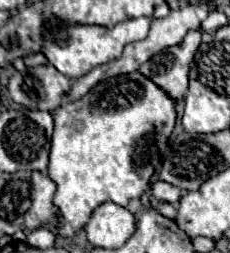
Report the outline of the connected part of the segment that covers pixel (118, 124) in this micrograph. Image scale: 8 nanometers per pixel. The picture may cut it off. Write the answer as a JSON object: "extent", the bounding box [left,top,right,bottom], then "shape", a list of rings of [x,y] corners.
{"extent":[47,71,175,237],"shape":[[[139,71],[105,79],[95,85],[83,99],[65,101],[63,105],[59,105],[53,111],[55,131],[51,139],[47,169],[49,177],[57,183],[55,205],[61,213],[59,233],[65,237],[75,235],[79,229],[85,227],[93,209],[105,201],[113,201],[121,207],[127,207],[131,199],[141,197],[149,187],[149,179],[155,173],[155,165],[161,163],[157,143],[169,139],[175,127],[175,119],[175,99],[171,99],[161,87],[155,87],[155,83],[151,83],[151,79],[147,79]]]}

